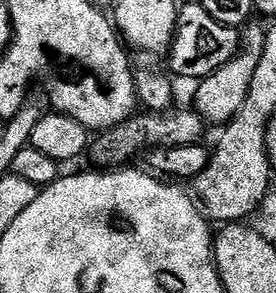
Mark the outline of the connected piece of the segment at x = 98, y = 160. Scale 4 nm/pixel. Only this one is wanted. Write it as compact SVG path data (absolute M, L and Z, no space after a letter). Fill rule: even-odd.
M173 106L170 111L154 111L151 113L136 113L125 123L119 123L111 131L101 134L100 139L91 144L91 166L96 169L120 169L128 163L136 154L147 152L154 147L181 147L182 145L194 145L203 140L206 124L203 117L191 106Z

